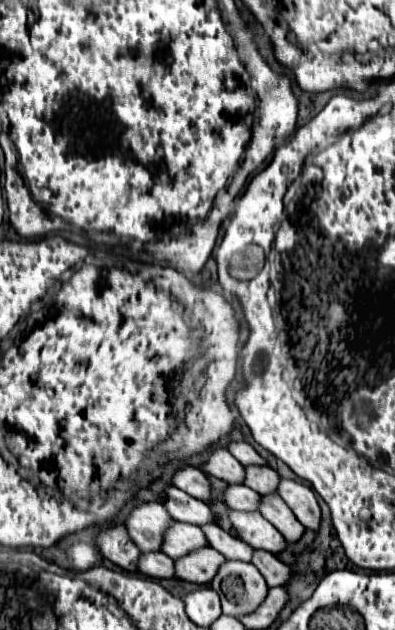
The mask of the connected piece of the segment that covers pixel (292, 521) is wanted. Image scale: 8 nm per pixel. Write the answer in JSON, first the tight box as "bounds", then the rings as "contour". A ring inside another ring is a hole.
{"bounds":[258,493,304,543],"contour":[[[278,493],[260,495],[258,511],[266,521],[270,521],[282,533],[282,537],[288,543],[296,543],[300,539],[300,535],[304,533],[304,527],[294,517],[294,513],[286,507],[286,503],[282,501],[282,497]]]}

